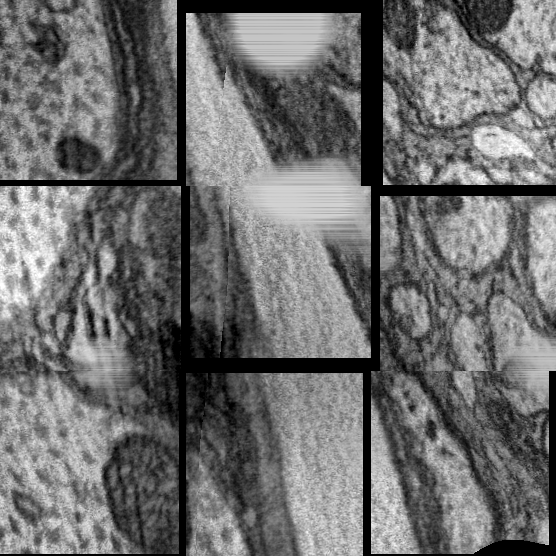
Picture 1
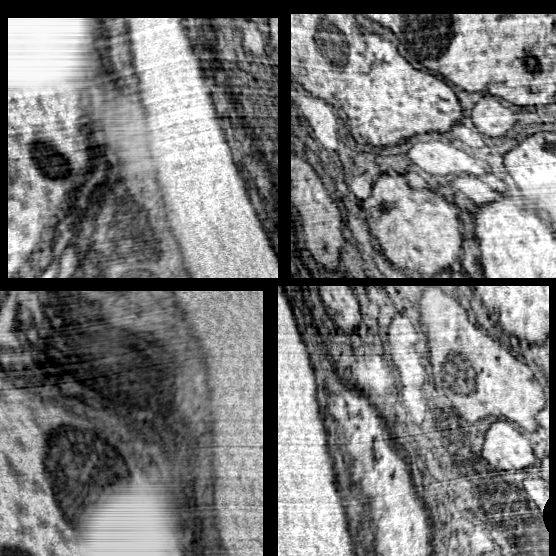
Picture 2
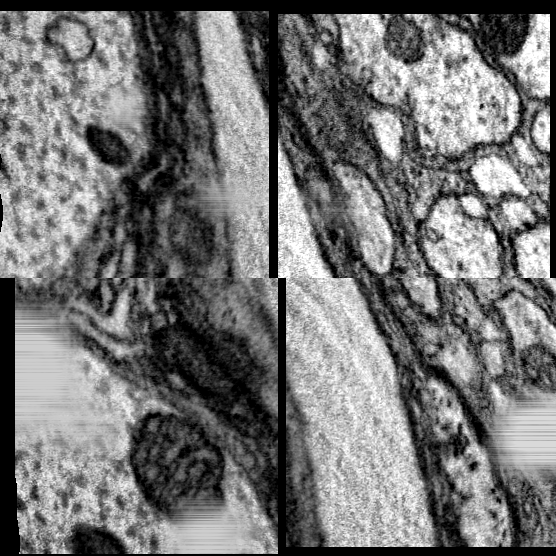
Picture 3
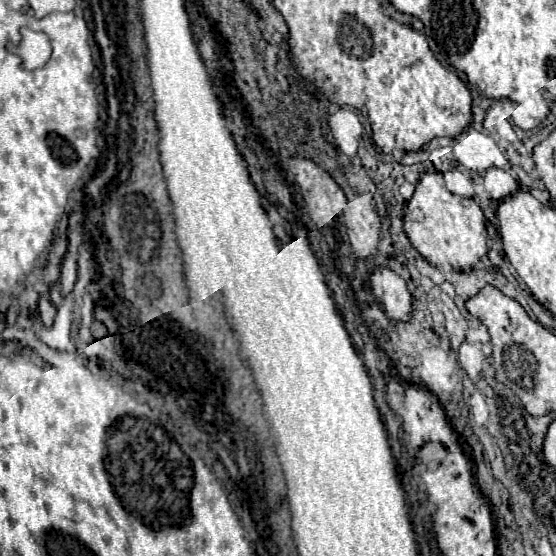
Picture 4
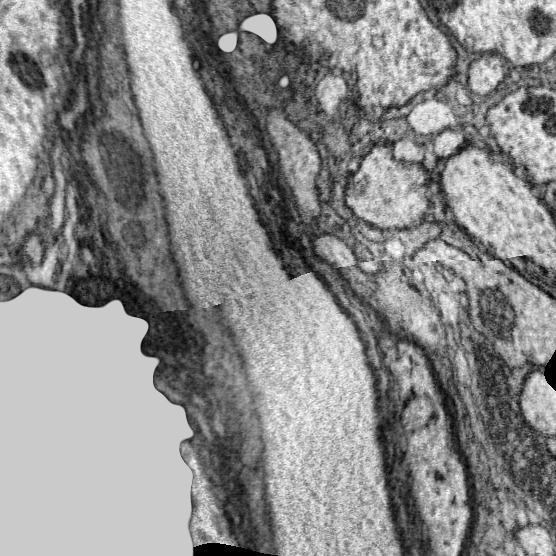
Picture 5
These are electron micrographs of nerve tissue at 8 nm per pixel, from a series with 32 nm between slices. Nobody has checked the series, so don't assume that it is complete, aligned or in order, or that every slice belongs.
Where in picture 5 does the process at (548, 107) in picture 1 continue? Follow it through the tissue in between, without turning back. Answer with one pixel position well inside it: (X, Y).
(486, 73)

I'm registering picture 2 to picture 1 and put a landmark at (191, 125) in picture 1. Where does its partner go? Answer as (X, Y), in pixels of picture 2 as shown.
(159, 107)

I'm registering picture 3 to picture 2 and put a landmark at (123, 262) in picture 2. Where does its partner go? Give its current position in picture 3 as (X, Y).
(182, 264)

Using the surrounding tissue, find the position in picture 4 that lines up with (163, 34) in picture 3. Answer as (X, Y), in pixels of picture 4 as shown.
(116, 38)

